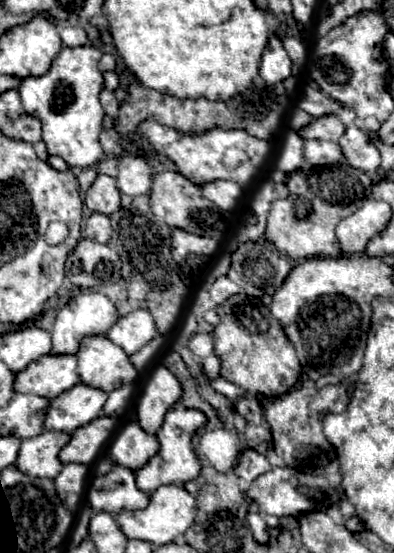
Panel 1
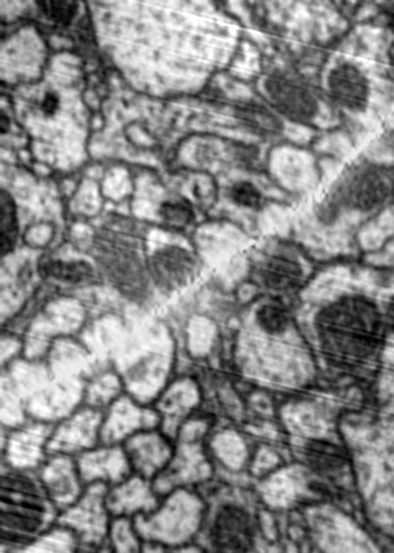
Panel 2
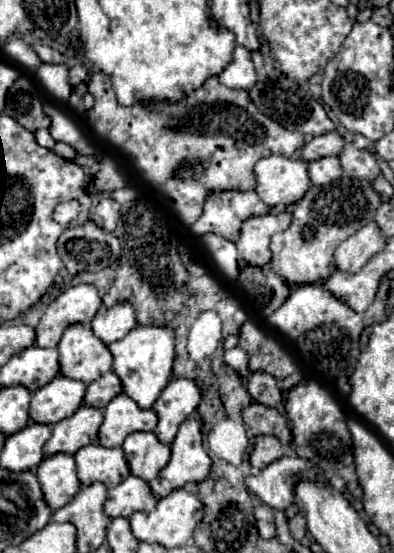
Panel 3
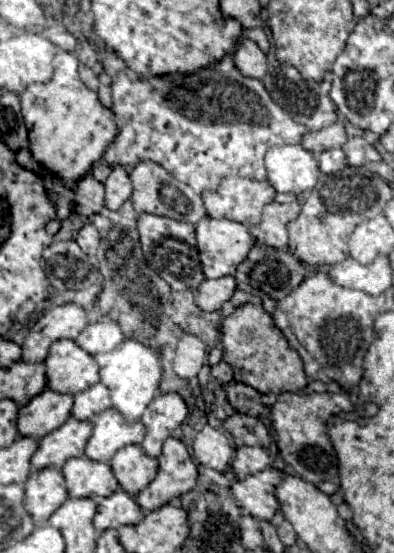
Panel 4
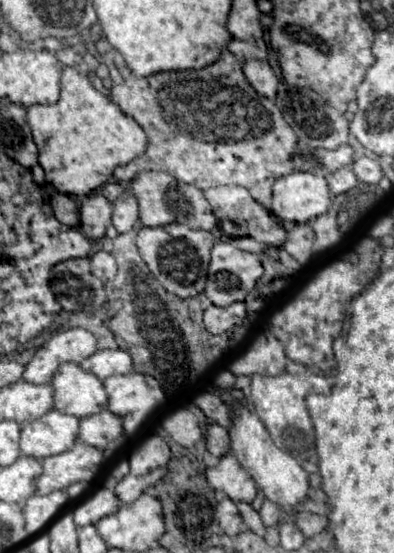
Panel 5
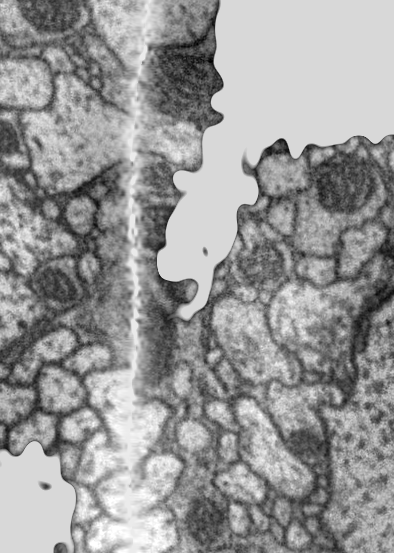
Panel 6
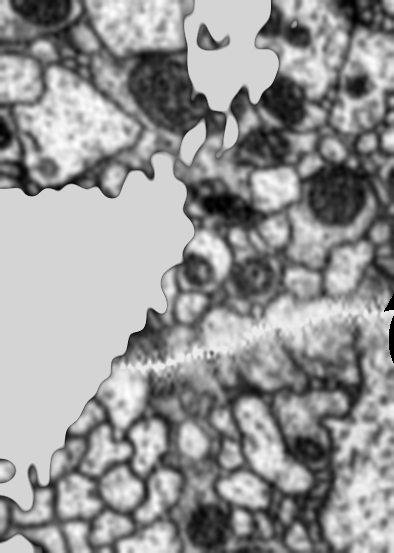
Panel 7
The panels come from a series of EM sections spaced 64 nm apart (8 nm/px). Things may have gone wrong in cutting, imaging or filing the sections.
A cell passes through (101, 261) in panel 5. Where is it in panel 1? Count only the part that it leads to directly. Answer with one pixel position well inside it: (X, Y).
(98, 227)

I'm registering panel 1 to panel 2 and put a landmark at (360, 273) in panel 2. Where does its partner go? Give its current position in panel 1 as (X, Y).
(338, 272)

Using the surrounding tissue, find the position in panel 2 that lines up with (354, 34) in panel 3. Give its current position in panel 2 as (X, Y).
(352, 33)

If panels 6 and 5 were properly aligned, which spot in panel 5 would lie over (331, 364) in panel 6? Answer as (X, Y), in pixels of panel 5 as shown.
(312, 353)

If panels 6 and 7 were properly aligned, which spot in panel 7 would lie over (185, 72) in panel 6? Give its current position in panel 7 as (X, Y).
(177, 83)

